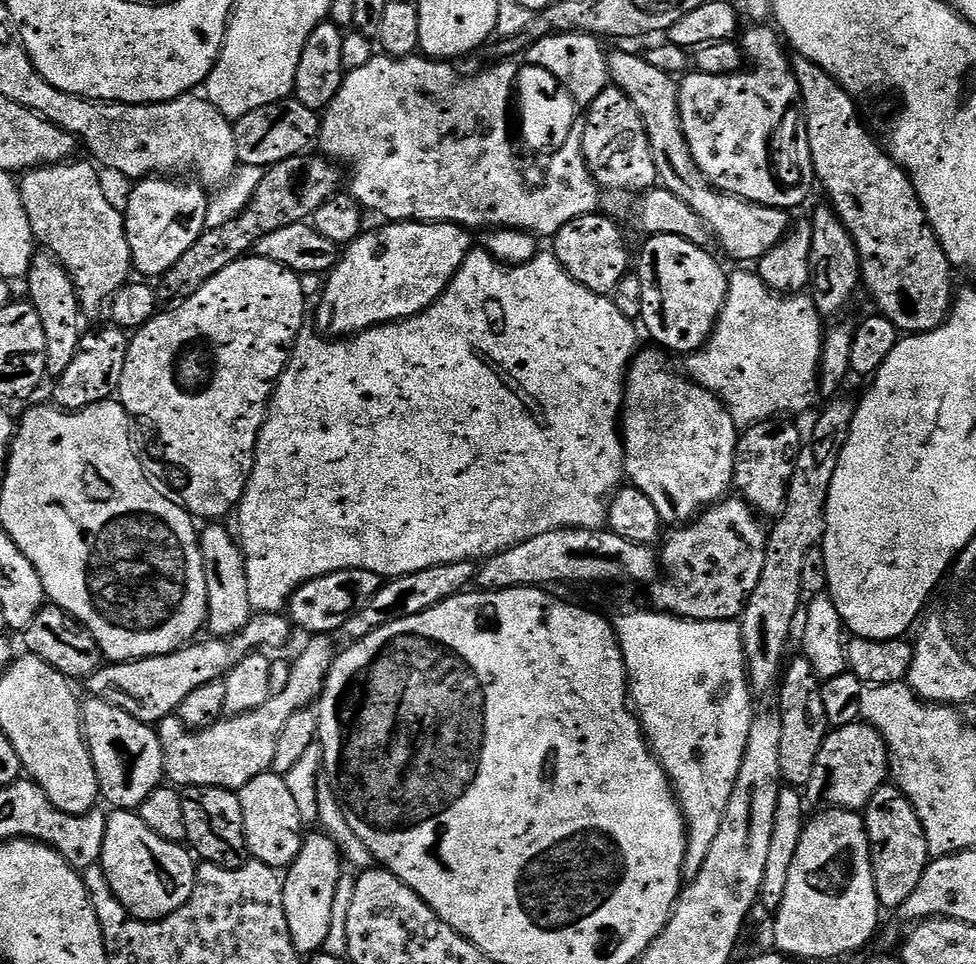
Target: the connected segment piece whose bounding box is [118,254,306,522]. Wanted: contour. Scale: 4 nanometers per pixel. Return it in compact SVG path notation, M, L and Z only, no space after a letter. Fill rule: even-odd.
M249 254L238 262L226 266L226 270L214 274L214 278L210 278L210 282L206 282L206 286L202 286L202 290L198 290L198 294L194 294L189 300L169 307L167 309L169 312L161 311L153 316L150 322L135 329L134 335L128 341L128 353L126 354L128 368L122 370L122 382L118 393L119 403L124 405L133 421L141 420L142 423L149 424L160 435L160 456L168 463L168 469L165 470L164 476L168 479L169 486L173 488L171 491L178 497L178 503L197 521L223 521L225 519L223 516L231 508L233 511L240 503L256 461L258 434L262 430L265 420L268 419L268 404L272 400L272 391L276 388L276 384L292 356L292 348L296 345L296 340L306 328L304 305L306 305L306 299L302 292L300 276L297 273L284 268L278 262L270 262L261 256Z

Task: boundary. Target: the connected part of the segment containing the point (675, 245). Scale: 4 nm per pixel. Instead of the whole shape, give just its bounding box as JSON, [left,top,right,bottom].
[638,235,729,353]

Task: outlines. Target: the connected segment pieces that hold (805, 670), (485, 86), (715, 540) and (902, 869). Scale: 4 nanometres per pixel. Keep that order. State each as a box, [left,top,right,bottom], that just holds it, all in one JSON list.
[[778,654,830,789],[318,54,602,238],[651,494,769,620],[862,783,930,910]]

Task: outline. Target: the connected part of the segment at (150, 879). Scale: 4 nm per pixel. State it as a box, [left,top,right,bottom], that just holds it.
[99,810,198,920]

